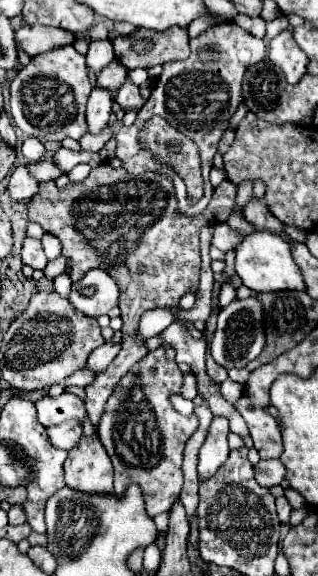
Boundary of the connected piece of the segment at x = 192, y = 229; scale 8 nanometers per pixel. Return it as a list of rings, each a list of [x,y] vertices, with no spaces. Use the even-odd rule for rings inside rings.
[[[102,161],[94,167],[82,183],[68,183],[64,189],[58,189],[54,181],[42,181],[38,187],[40,193],[30,199],[28,217],[62,241],[62,255],[68,259],[66,273],[70,279],[76,283],[88,269],[100,267],[110,271],[122,285],[118,303],[124,321],[122,349],[108,369],[86,387],[86,411],[96,433],[98,419],[114,387],[126,371],[148,353],[144,341],[136,337],[142,313],[156,307],[174,307],[184,293],[198,289],[202,263],[200,229],[228,219],[236,199],[236,185],[224,179],[198,217],[178,213],[178,199],[170,177],[156,171],[134,175],[124,167],[114,169],[110,161]]]

